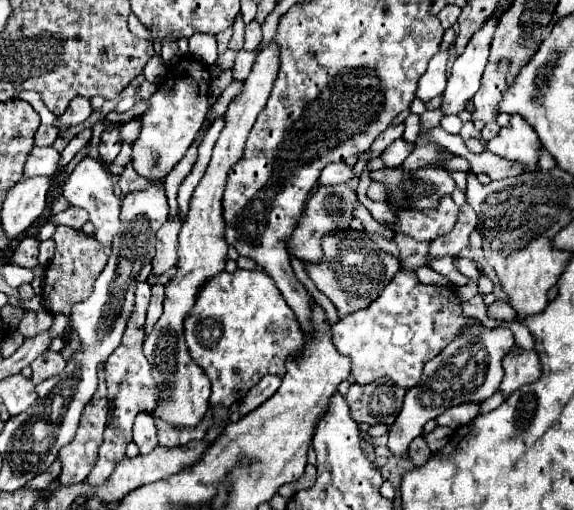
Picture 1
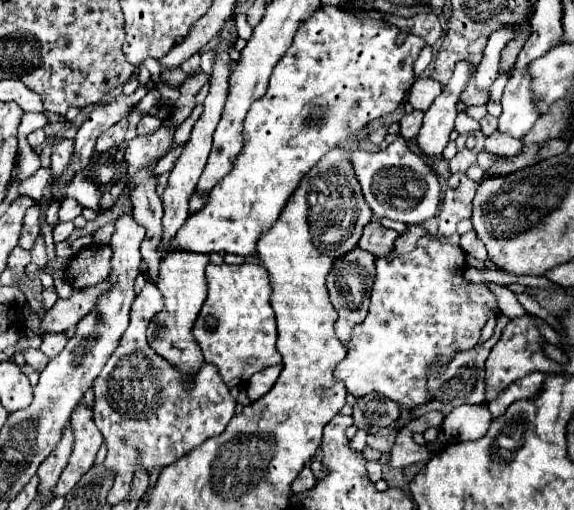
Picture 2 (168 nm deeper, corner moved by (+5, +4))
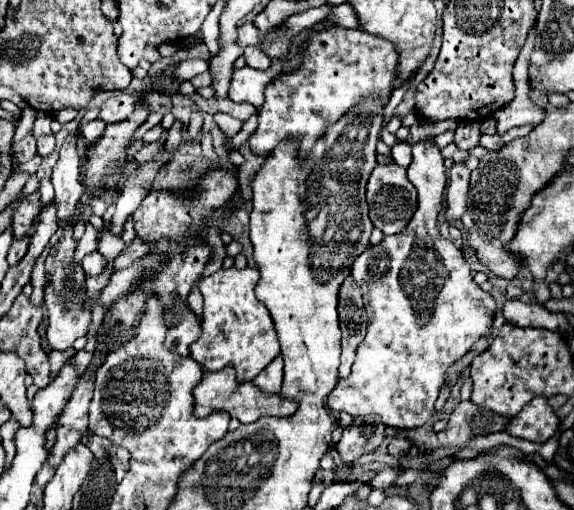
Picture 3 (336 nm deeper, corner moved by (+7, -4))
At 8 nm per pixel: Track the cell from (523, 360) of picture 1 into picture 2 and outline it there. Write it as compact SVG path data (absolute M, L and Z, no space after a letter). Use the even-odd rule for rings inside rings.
M527 374L527 378L513 382L499 398L495 398L495 402L487 404L491 416L499 418L517 400L533 400L541 392L543 382L545 382L545 374Z

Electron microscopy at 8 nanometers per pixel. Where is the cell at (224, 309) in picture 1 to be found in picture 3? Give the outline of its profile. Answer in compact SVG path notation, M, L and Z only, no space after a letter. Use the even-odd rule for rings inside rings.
M227 268L199 282L199 290L205 298L203 304L203 334L191 346L191 356L209 372L219 372L225 366L233 366L237 382L253 380L273 358L281 354L279 340L273 328L273 320L263 302L257 300L253 288L259 282L257 268Z

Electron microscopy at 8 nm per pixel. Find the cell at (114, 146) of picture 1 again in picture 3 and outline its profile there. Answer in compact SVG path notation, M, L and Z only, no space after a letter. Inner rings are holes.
M93 120L93 122L89 122L87 126L81 128L81 134L85 136L87 144L93 146L93 142L97 142L97 138L101 138L103 130L105 130L105 122L101 122L101 120Z

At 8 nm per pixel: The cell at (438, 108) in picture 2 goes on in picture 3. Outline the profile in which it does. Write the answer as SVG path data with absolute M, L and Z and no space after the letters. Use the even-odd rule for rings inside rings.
M433 136L413 144L413 162L407 168L407 176L419 194L419 208L409 226L405 226L403 232L385 236L381 244L369 246L351 266L351 276L361 284L363 298L367 300L365 310L369 314L369 326L365 340L357 348L351 374L339 380L327 400L329 408L335 412L349 412L351 416L377 414L383 424L395 428L417 428L435 418L435 400L447 368L461 360L479 338L491 334L497 310L493 296L481 290L471 278L471 268L463 258L463 252L439 234L437 214L441 210L447 176L441 148L435 144Z

